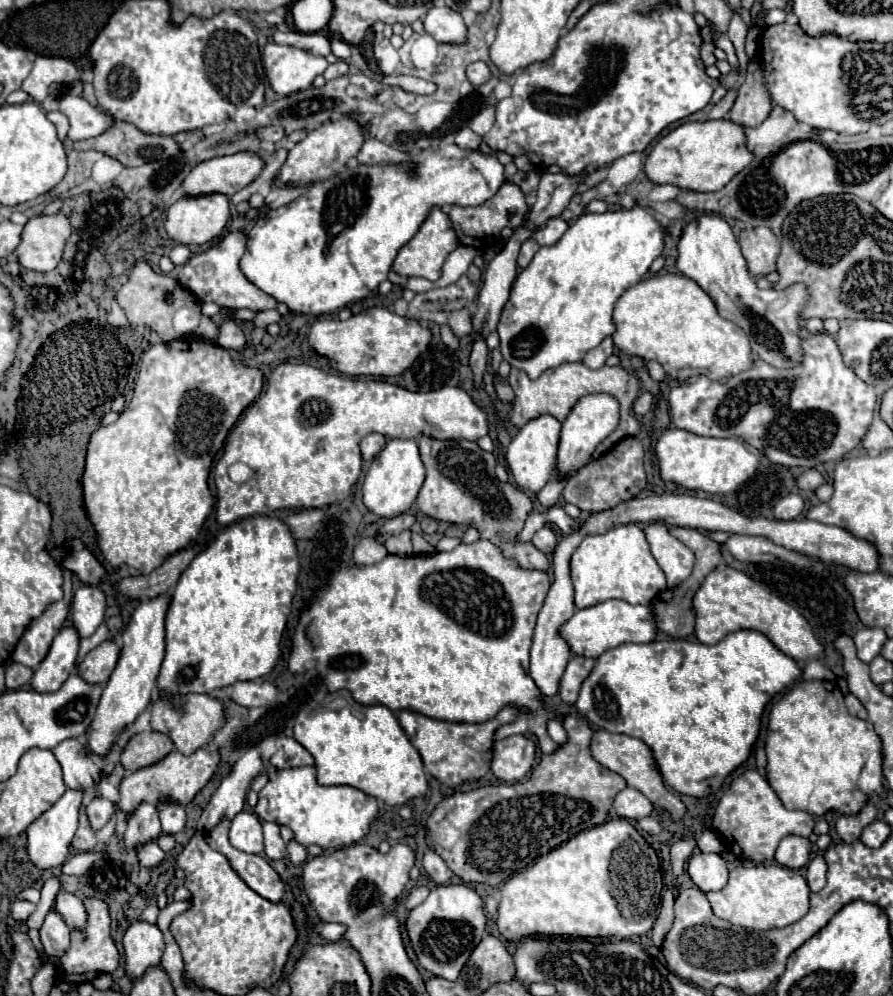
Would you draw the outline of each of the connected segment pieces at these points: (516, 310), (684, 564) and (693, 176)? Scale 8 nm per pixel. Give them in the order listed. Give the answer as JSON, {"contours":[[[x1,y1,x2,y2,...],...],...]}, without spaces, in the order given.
{"contours":[[[640,204,606,210,602,214,584,212,566,230,560,242,540,248,532,262,514,280,510,300,506,302,498,324,502,356,510,362,510,366,526,370,530,378,538,378,546,370,564,362,580,362,588,350,596,348,606,336,612,336,616,330,612,324,612,310,616,300,626,288,644,278,650,264,662,254,664,242,666,228,648,208]],[[662,522,648,524,644,532,656,562,660,564,668,578,668,588,680,586,692,574,694,566,692,550,688,550,680,540,676,540]],[[732,120,686,122,666,134,648,154,646,174,656,184,684,186,696,192,722,190,738,172,742,172,754,154,746,148,746,128]]]}

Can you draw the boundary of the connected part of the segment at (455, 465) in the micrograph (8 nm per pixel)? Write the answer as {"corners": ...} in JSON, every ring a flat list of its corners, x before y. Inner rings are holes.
{"corners":[[426,434,418,438,420,456,426,466,426,480,418,492,416,504,420,512,430,518,476,526,482,538,488,538,502,548,506,558,514,558,522,568,548,570,550,562,534,544,516,542,516,534,522,530,528,514,532,512,532,500,512,484,504,484,494,476,496,460,490,452,484,452,470,440,436,440]]}

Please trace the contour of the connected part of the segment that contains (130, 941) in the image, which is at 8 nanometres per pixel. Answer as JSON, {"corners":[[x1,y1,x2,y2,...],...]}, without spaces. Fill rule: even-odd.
{"corners":[[134,920,124,934,126,972,132,980,140,978,148,966,160,964,164,954,164,936,156,924]]}

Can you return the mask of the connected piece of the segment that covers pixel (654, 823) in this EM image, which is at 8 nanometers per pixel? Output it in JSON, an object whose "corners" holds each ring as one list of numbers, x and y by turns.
{"corners":[[646,816,646,818,642,818,642,820,638,822,638,826,640,826,644,832,648,832,648,834,660,834,660,832,662,832,662,826,660,826,660,822,658,822,656,818,652,818,652,816]]}

